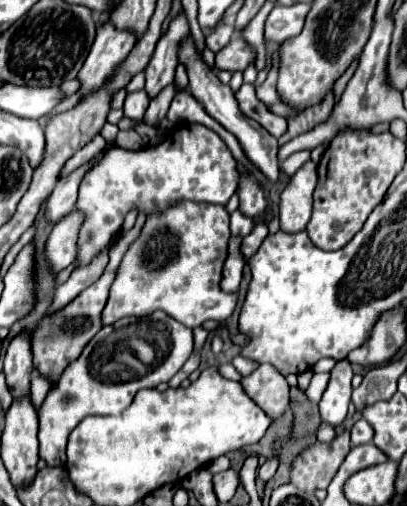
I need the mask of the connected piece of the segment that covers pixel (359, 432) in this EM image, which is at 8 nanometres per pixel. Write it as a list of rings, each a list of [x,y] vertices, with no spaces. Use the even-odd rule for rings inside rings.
[[[357,420],[353,430],[351,430],[351,444],[359,446],[359,444],[367,444],[373,440],[373,426],[367,420]]]

